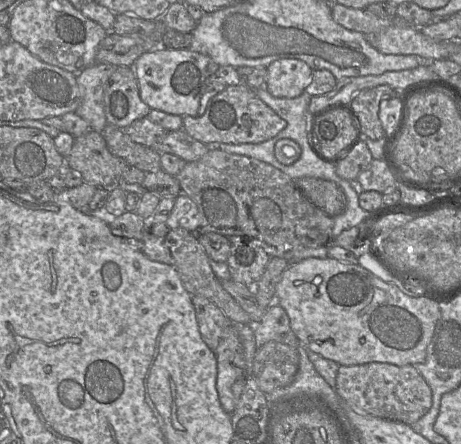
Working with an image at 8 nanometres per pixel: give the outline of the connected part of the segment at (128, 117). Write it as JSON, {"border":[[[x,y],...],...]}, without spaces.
{"border":[[[120,66],[113,72],[104,90],[103,106],[107,124],[118,129],[147,117],[151,108],[140,98],[133,67]]]}

